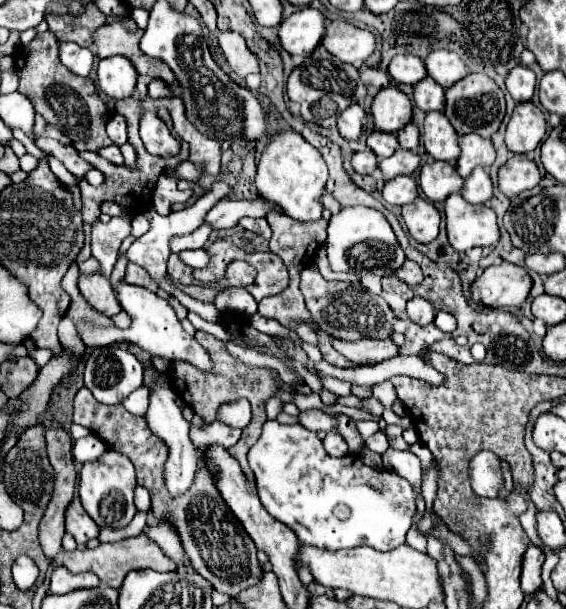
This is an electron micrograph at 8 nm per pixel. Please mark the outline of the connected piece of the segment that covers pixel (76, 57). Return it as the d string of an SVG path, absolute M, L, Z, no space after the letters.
M62 43L60 45L60 61L76 75L88 77L92 71L94 55L90 49L74 45L74 43Z

